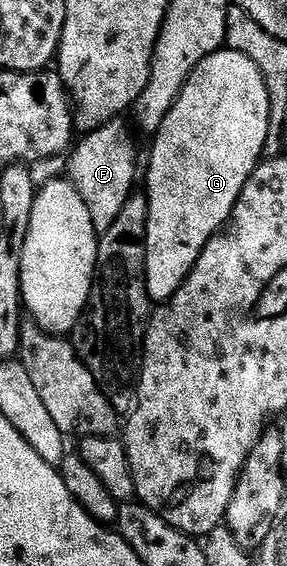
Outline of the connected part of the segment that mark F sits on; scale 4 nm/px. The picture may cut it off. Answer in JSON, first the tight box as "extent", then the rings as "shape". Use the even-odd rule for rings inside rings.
{"extent":[68,118,139,234],"shape":[[[119,118],[102,124],[95,132],[85,133],[73,145],[70,156],[70,173],[68,179],[74,184],[88,206],[88,214],[92,214],[95,232],[101,234],[116,222],[120,210],[124,210],[124,202],[135,191],[134,179],[139,179],[138,148],[130,137],[131,125]]]}

